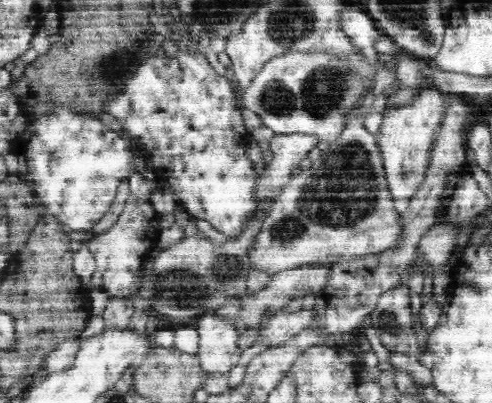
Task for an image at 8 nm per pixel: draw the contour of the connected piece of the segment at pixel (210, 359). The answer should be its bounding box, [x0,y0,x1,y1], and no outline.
[194,313,242,375]

